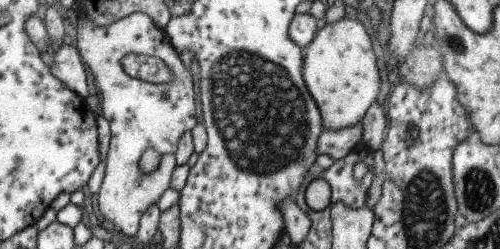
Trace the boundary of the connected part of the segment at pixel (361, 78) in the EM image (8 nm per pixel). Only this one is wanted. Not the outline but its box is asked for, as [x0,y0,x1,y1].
[303,18,380,130]

